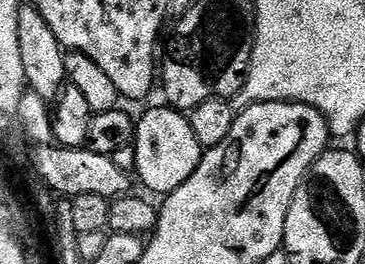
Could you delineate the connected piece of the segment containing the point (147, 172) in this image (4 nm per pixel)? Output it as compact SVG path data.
M168 105L160 106L151 108L142 119L136 120L137 133L132 146L137 162L136 178L141 178L147 190L164 197L179 189L179 185L195 173L201 163L203 149L199 141L195 141L195 133L191 133L188 118Z

